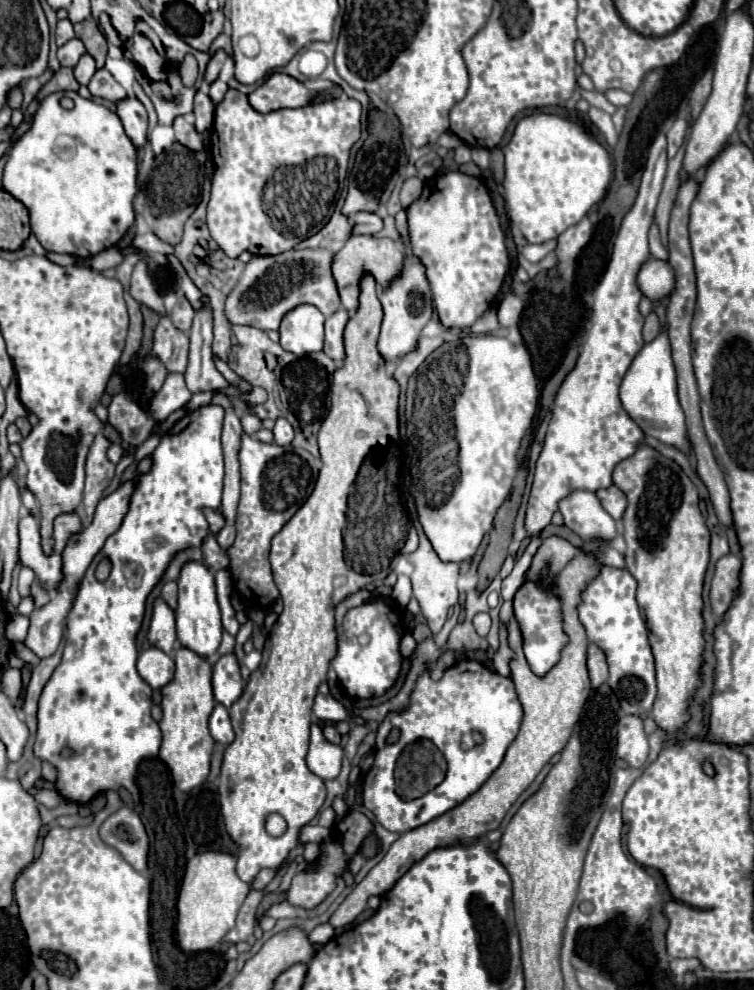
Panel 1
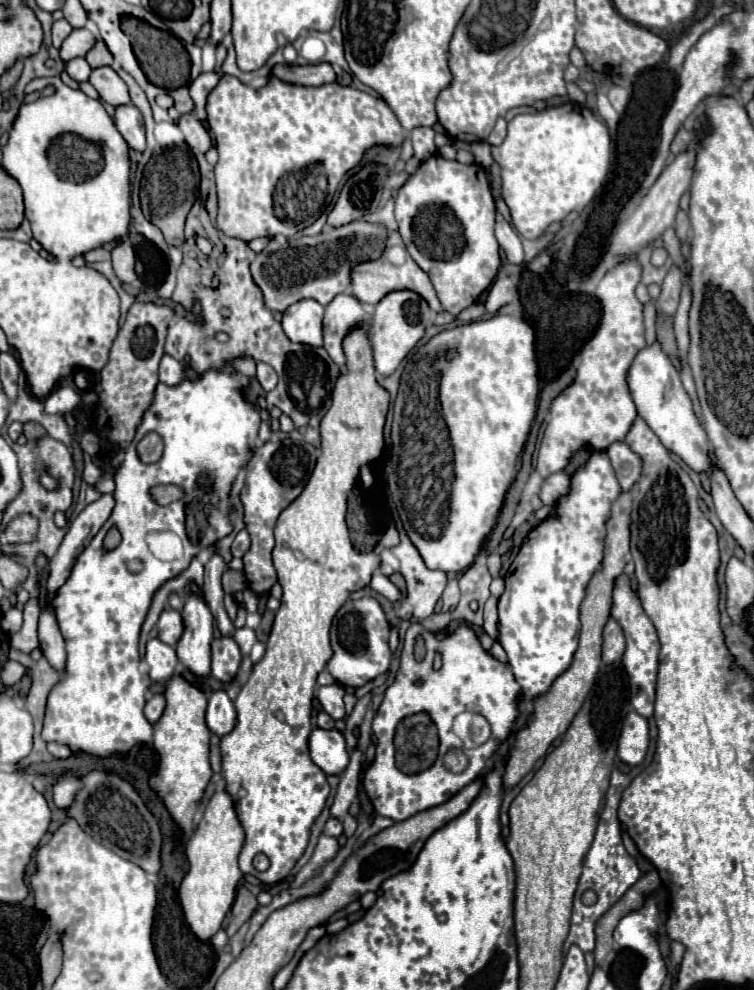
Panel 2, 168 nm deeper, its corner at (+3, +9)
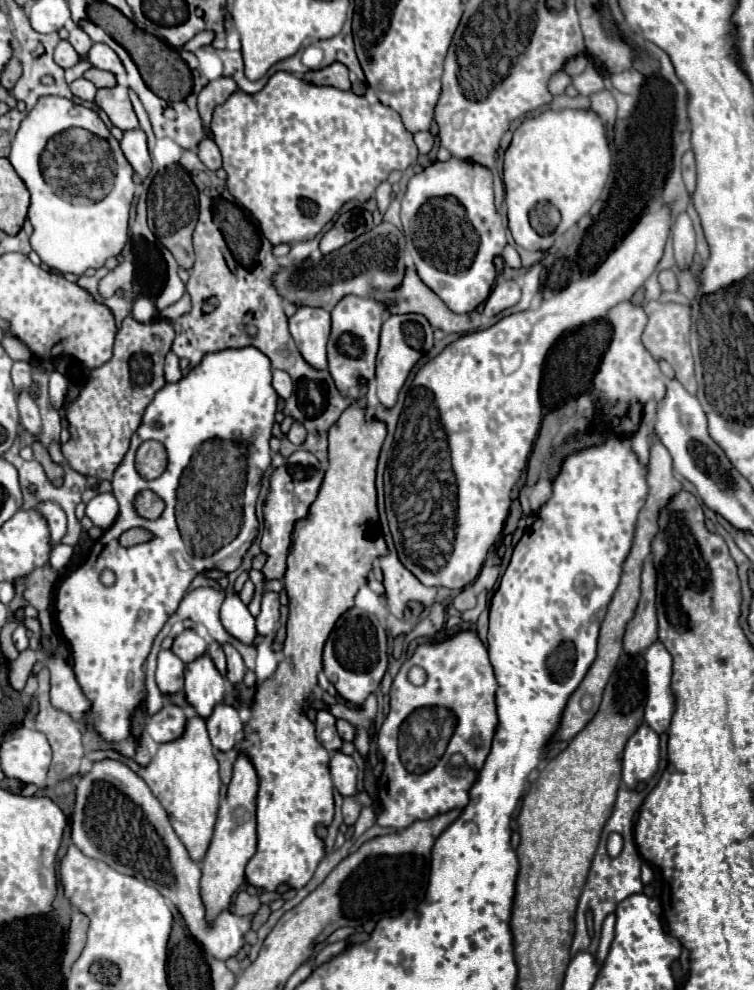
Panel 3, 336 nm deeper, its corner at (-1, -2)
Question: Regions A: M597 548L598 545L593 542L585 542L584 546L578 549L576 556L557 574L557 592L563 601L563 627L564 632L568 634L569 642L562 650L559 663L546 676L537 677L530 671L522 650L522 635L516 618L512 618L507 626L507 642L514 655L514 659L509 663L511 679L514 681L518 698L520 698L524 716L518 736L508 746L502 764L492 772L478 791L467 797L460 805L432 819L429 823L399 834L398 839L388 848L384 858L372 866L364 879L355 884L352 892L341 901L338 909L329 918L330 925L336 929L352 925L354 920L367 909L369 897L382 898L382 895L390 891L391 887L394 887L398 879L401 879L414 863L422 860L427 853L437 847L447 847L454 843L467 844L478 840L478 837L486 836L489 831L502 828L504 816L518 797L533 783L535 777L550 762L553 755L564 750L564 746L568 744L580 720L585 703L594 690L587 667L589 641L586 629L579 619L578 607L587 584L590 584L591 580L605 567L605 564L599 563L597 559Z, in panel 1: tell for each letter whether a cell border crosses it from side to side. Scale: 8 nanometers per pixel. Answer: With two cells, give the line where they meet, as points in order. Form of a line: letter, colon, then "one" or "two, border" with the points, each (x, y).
A: one

